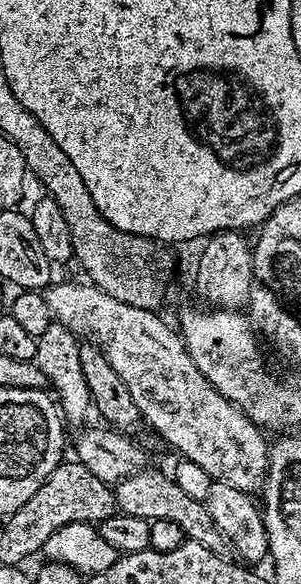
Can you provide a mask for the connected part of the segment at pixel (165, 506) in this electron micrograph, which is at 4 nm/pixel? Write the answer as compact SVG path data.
M153 471L137 472L134 476L128 476L127 479L116 485L115 495L118 509L150 522L154 520L175 522L175 526L179 526L179 530L183 530L188 539L199 542L199 546L207 546L207 550L211 550L215 554L228 557L231 552L229 539L221 533L219 526L215 526L204 500L190 498L173 481L172 475L165 473L164 476L161 472Z

